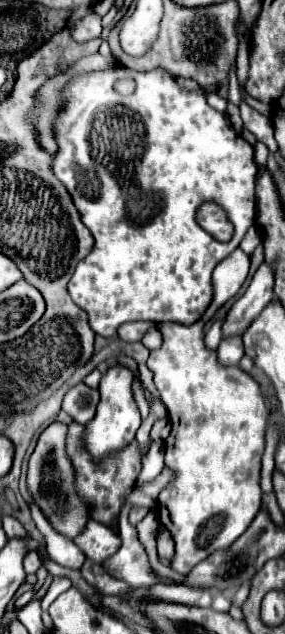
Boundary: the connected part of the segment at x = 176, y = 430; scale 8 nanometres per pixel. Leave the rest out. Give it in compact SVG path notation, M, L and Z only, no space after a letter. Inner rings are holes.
M237 248L231 256L228 256L215 268L213 272L213 282L215 282L215 298L211 302L211 306L207 308L207 312L191 326L183 326L183 324L173 324L173 322L163 322L159 324L159 330L163 326L163 346L159 350L153 350L149 360L147 360L147 366L153 370L153 380L155 380L155 386L167 406L167 412L169 412L169 422L171 422L171 448L169 448L169 438L167 438L167 450L165 450L165 466L169 470L173 470L175 478L173 482L169 482L169 486L165 486L157 498L157 518L161 522L163 528L167 528L175 540L175 556L171 560L171 568L179 574L187 574L193 566L197 566L201 560L205 560L209 554L213 554L215 550L225 550L229 548L249 526L249 522L255 518L255 514L259 512L261 508L261 488L259 488L259 472L261 472L261 454L263 454L263 446L265 446L265 430L267 430L267 418L269 418L269 412L267 412L267 404L265 404L265 398L261 396L261 388L259 384L249 376L245 374L239 366L231 366L231 368L225 368L225 366L219 366L217 364L217 358L215 358L215 352L209 352L203 344L203 326L213 318L214 314L229 300L233 298L240 290L242 284L249 274L249 256L241 256L245 254L241 248Z

